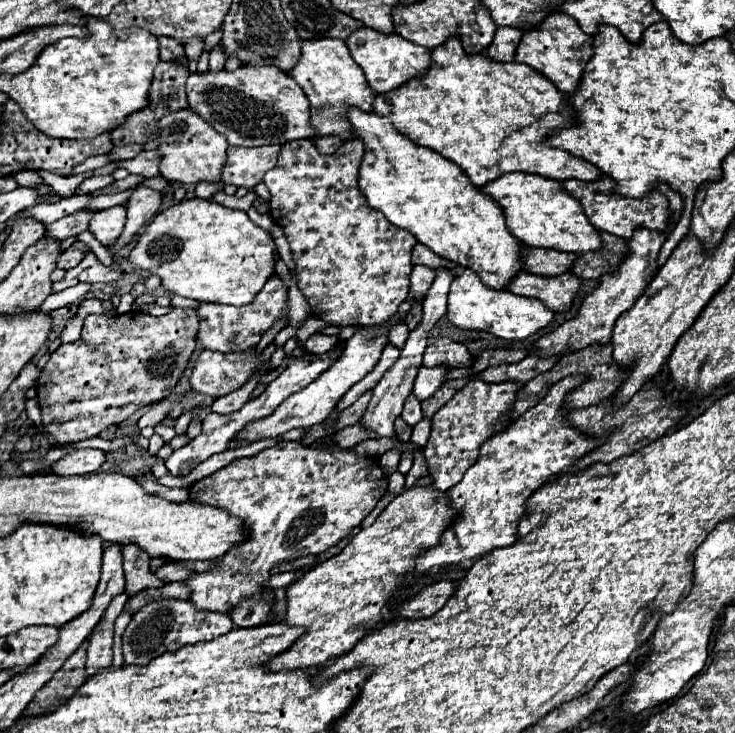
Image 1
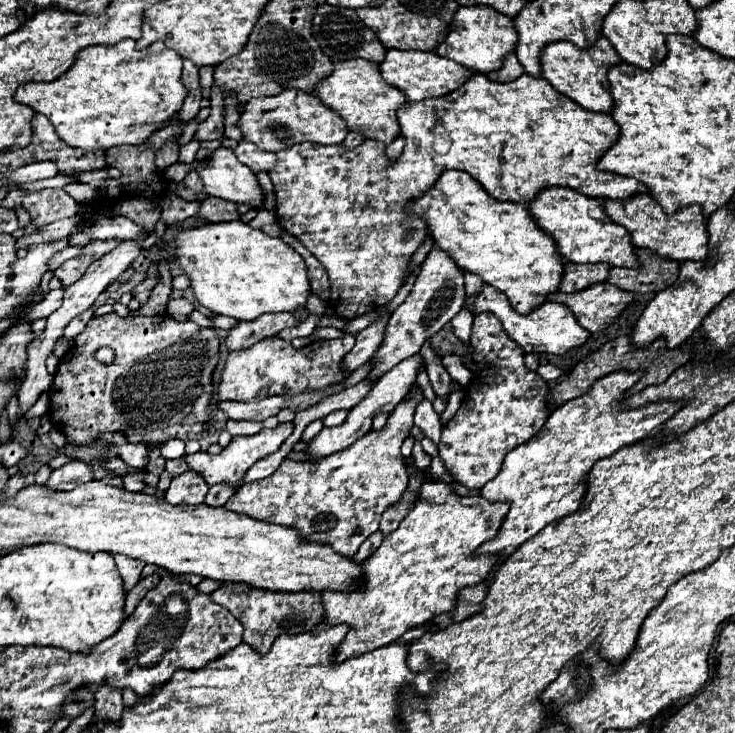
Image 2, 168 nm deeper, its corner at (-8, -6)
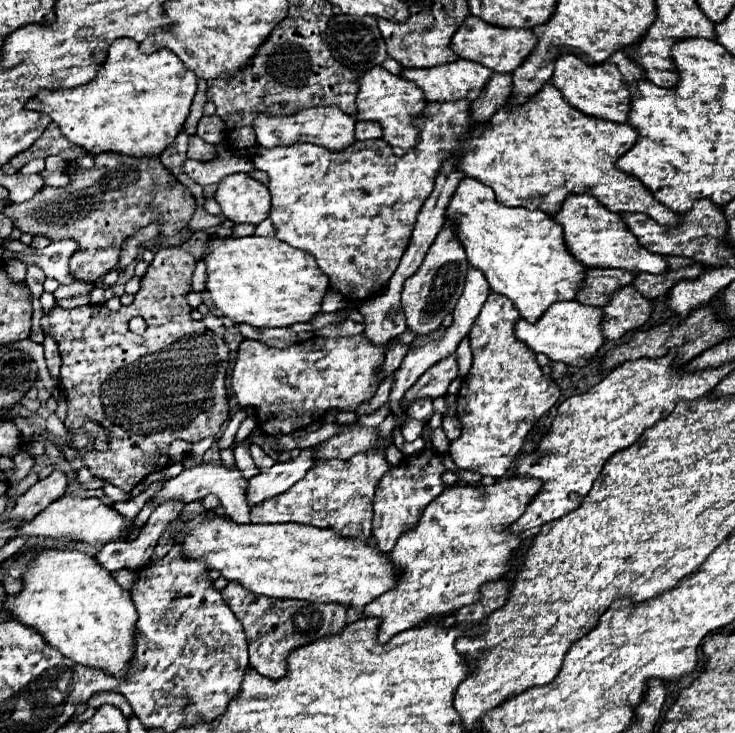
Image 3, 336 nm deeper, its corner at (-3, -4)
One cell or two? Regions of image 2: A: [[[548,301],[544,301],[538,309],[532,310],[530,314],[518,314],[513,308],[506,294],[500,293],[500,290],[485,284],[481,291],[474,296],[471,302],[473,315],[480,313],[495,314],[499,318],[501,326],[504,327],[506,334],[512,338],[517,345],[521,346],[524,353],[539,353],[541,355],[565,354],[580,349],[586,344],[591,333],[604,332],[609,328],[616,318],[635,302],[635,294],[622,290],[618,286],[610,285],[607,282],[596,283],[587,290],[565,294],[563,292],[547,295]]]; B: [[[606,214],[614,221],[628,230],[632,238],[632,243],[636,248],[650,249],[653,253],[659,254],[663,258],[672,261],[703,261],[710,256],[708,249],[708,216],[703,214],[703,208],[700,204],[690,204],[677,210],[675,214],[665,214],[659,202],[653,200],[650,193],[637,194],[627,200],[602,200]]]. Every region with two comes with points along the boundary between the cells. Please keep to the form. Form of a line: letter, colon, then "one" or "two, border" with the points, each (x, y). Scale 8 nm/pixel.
A: two, border (548, 301), (558, 301), (567, 305), (577, 321), (591, 332)
B: one

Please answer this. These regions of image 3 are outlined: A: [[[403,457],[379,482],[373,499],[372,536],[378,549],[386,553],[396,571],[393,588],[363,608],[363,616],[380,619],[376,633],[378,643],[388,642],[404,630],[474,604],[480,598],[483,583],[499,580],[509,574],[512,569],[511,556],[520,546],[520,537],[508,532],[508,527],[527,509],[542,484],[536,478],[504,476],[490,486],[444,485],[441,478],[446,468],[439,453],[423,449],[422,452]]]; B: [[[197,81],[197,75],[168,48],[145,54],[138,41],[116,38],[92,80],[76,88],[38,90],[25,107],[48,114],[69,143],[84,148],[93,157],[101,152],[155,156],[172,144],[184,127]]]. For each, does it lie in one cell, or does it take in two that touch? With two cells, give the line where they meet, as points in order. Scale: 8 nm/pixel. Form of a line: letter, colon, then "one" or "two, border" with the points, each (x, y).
A: two, border (446, 485), (422, 510), (414, 526), (407, 528), (394, 541), (392, 547), (386, 553)
B: one

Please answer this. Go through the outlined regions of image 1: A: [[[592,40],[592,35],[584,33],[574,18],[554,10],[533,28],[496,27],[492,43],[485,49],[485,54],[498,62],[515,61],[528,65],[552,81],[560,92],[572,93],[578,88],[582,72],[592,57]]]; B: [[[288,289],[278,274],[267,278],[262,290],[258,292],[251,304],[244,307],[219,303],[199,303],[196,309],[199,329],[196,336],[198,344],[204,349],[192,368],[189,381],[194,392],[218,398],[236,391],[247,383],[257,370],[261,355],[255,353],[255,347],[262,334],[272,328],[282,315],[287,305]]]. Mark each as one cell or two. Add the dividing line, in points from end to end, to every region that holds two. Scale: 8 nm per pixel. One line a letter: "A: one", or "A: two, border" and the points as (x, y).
A: two, border (525, 29), (513, 53), (514, 60)
B: two, border (254, 349), (226, 353), (211, 349), (204, 350)

